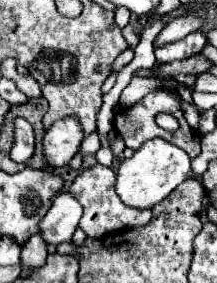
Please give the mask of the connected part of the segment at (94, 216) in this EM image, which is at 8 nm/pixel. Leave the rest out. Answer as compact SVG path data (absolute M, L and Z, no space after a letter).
M93 165L77 175L77 179L71 183L69 191L79 199L83 205L83 217L79 221L79 227L87 233L87 237L103 237L127 227L145 225L151 219L151 209L135 209L127 207L119 195L115 193L115 171L105 165Z

